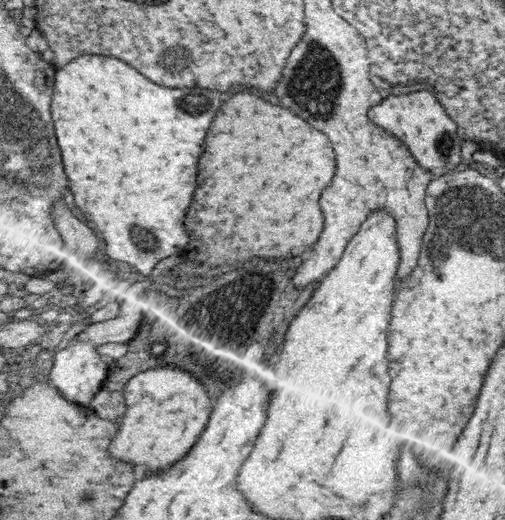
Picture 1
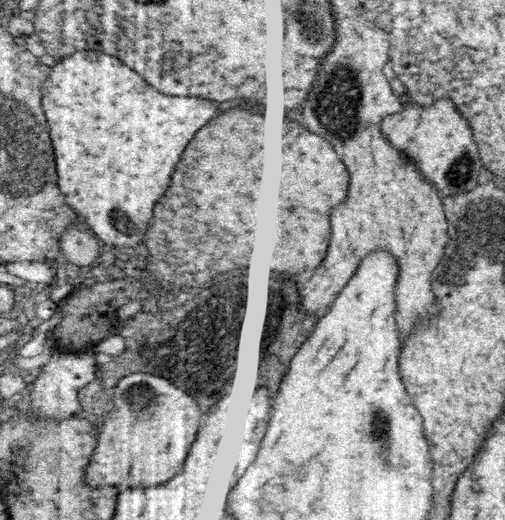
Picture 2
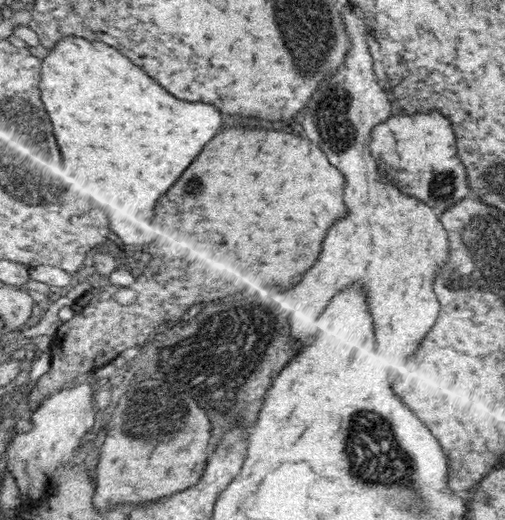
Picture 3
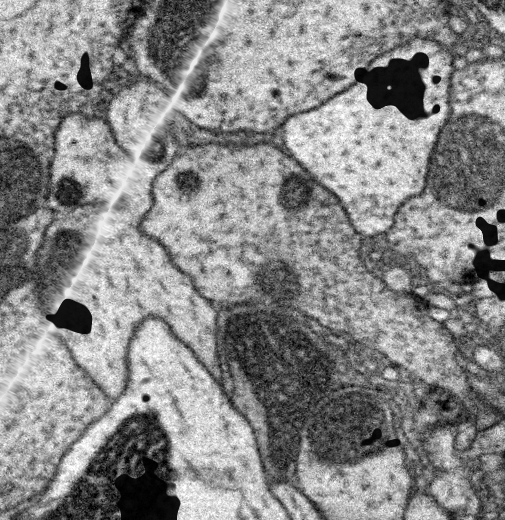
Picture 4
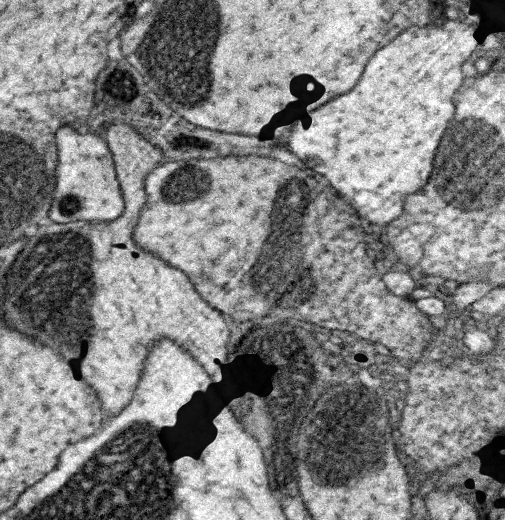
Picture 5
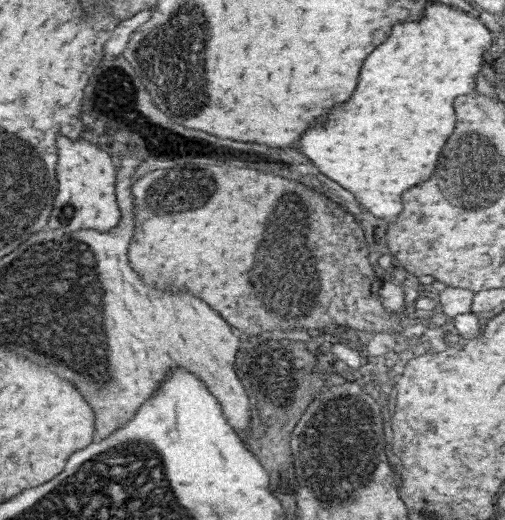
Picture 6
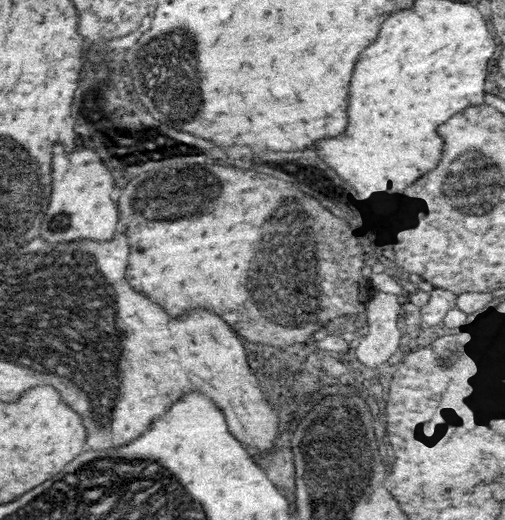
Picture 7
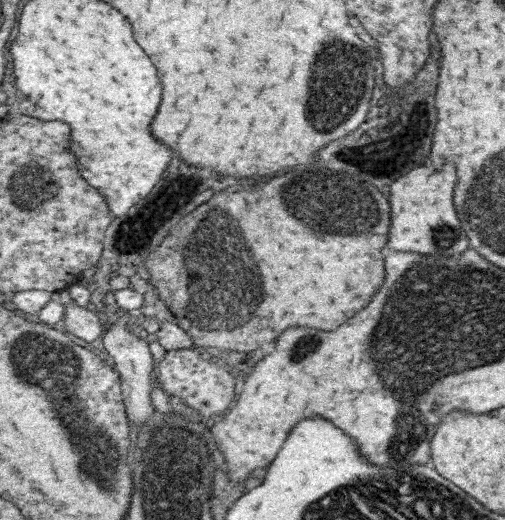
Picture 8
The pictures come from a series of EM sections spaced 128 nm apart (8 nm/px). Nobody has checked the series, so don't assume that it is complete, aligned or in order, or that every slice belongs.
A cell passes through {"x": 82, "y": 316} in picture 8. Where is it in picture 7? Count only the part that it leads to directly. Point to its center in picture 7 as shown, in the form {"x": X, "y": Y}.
{"x": 438, "y": 302}

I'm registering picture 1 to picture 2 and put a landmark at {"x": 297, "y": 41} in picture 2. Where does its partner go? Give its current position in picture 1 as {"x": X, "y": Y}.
{"x": 281, "y": 37}

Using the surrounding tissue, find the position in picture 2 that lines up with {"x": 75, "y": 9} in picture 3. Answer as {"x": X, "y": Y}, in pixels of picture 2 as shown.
{"x": 77, "y": 13}

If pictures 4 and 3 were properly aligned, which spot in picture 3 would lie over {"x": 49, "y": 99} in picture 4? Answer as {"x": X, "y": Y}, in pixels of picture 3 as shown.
{"x": 451, "y": 103}

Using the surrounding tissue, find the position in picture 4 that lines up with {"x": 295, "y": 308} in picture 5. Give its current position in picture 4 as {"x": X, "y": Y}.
{"x": 293, "y": 312}

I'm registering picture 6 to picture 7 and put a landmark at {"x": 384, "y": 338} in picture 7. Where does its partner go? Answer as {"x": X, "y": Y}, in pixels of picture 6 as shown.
{"x": 388, "y": 338}

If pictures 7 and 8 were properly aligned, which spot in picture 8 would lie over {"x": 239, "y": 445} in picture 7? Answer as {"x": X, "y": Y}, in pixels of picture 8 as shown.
{"x": 271, "y": 450}

